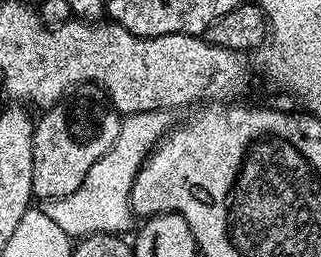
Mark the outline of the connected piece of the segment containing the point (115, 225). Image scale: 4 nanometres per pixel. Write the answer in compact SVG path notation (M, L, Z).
M164 110L125 115L116 144L108 153L100 156L92 168L88 168L88 176L84 176L84 184L80 184L76 192L68 192L68 196L45 203L47 216L62 231L68 232L72 240L86 238L89 234L129 235L136 226L136 215L130 209L132 184L142 163L150 157L150 151L166 137L166 118L168 114Z

